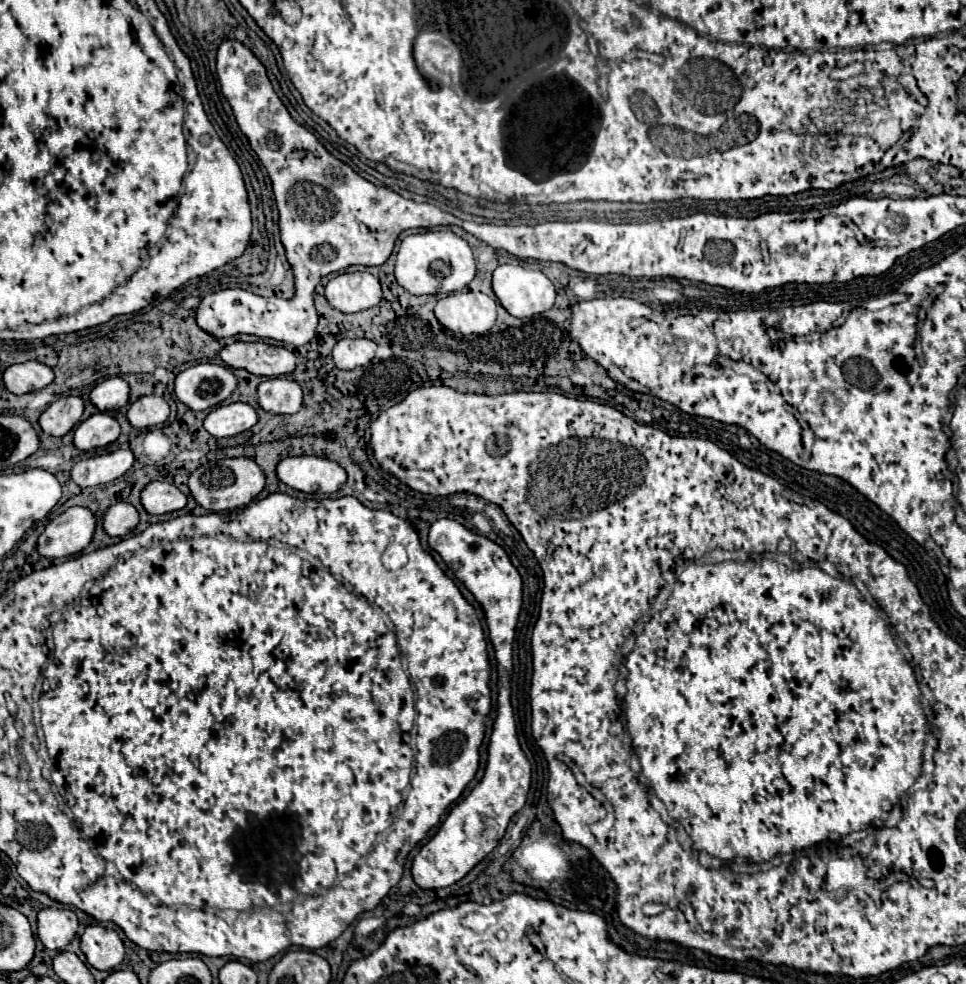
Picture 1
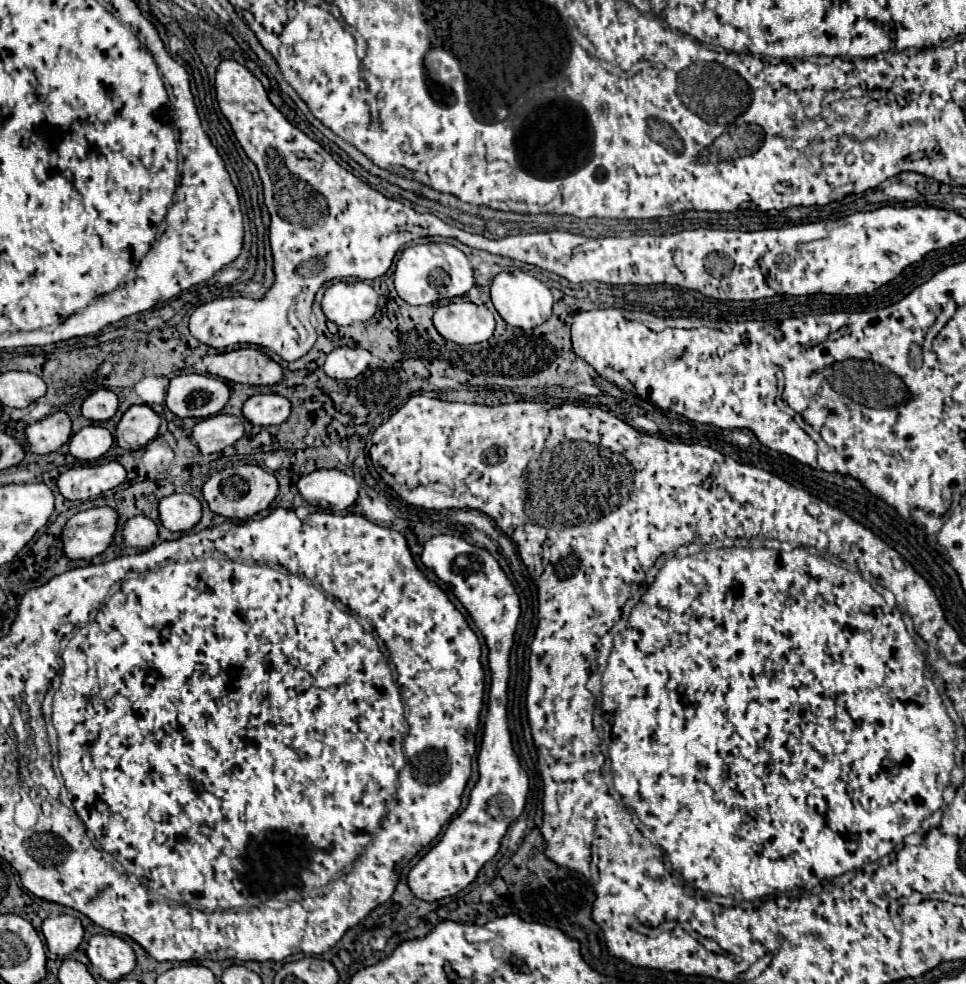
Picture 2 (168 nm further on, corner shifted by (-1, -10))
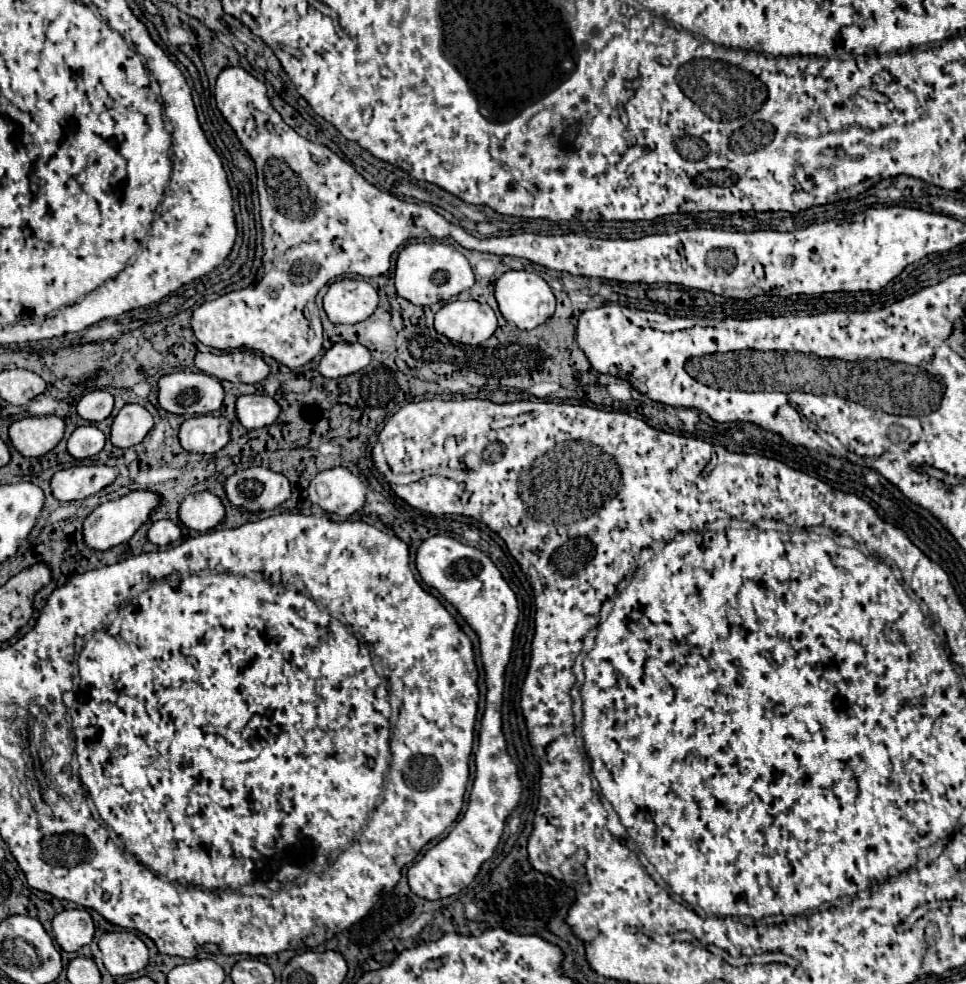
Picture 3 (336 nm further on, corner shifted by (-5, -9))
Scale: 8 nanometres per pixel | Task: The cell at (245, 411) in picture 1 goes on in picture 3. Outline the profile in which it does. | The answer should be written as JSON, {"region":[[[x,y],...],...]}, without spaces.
{"region":[[[195,416],[181,424],[181,446],[187,452],[215,454],[231,440],[231,420],[225,416]]]}

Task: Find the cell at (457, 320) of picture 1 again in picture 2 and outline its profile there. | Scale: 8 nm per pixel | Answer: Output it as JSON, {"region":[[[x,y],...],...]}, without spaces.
{"region":[[[459,299],[441,305],[433,315],[433,325],[445,339],[459,345],[473,345],[493,335],[495,319],[485,305]]]}

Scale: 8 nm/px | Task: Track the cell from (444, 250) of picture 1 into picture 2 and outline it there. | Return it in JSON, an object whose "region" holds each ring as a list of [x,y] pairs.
{"region":[[[423,243],[407,247],[395,265],[395,289],[409,305],[427,305],[465,295],[473,287],[473,269],[463,251],[449,243]]]}

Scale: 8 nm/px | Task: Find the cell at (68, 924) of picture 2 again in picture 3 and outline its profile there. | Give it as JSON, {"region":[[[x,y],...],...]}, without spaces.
{"region":[[[63,910],[53,918],[53,936],[55,942],[65,952],[77,952],[81,946],[93,940],[95,926],[87,910]]]}

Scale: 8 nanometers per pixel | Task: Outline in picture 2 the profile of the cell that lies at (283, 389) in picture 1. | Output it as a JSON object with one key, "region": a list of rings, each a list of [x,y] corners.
{"region":[[[253,395],[243,403],[243,417],[253,425],[279,425],[289,417],[291,403],[281,395]]]}

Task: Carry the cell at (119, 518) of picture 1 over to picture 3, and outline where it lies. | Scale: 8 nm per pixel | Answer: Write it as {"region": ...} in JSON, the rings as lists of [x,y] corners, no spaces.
{"region":[[[157,520],[157,522],[153,522],[153,526],[147,532],[149,542],[153,542],[157,546],[167,546],[167,544],[175,542],[179,536],[181,536],[181,530],[171,520]]]}

